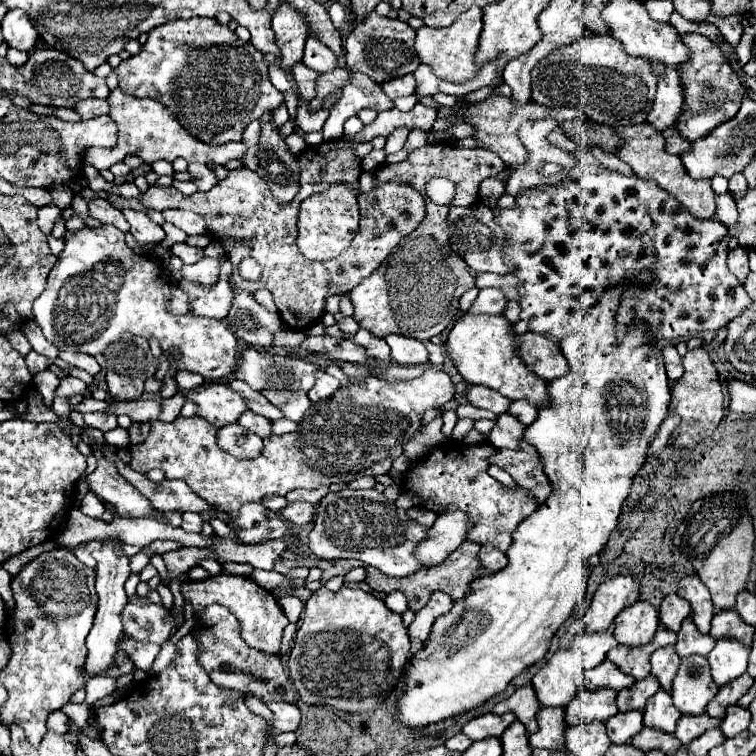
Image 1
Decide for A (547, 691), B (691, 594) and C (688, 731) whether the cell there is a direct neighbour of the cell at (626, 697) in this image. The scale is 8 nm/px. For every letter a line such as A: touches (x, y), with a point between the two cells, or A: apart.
A: apart
B: apart
C: apart

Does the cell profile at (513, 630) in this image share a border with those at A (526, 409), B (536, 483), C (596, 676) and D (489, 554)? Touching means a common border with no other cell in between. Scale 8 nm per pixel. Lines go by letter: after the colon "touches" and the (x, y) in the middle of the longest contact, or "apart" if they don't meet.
A: touches (535, 418)
B: touches (542, 468)
C: apart
D: touches (502, 568)

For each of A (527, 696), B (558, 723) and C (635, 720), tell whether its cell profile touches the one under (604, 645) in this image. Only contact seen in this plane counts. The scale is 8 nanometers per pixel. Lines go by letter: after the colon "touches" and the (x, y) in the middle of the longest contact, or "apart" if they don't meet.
A: apart
B: apart
C: apart

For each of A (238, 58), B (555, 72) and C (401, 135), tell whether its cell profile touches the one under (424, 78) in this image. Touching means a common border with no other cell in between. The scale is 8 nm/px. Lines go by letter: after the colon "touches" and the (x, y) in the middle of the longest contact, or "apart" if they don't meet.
A: apart
B: apart
C: apart

